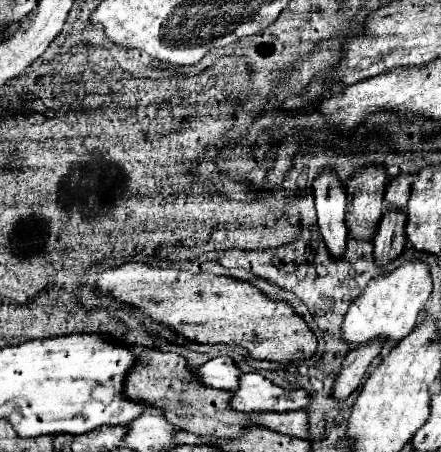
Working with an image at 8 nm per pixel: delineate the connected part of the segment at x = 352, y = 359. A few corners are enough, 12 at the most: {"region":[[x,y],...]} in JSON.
{"region":[[379,339],[355,347],[337,375],[337,401],[347,399],[375,357],[383,351]]}

